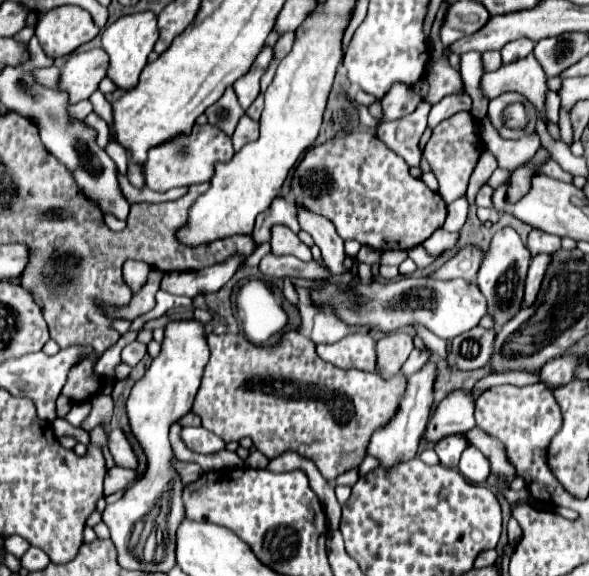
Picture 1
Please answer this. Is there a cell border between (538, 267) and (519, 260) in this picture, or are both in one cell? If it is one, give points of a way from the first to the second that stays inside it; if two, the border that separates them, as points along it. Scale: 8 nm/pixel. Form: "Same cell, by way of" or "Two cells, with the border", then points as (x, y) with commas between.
Two cells, with the border (524, 307), (527, 271), (530, 267), (530, 262), (533, 257)

